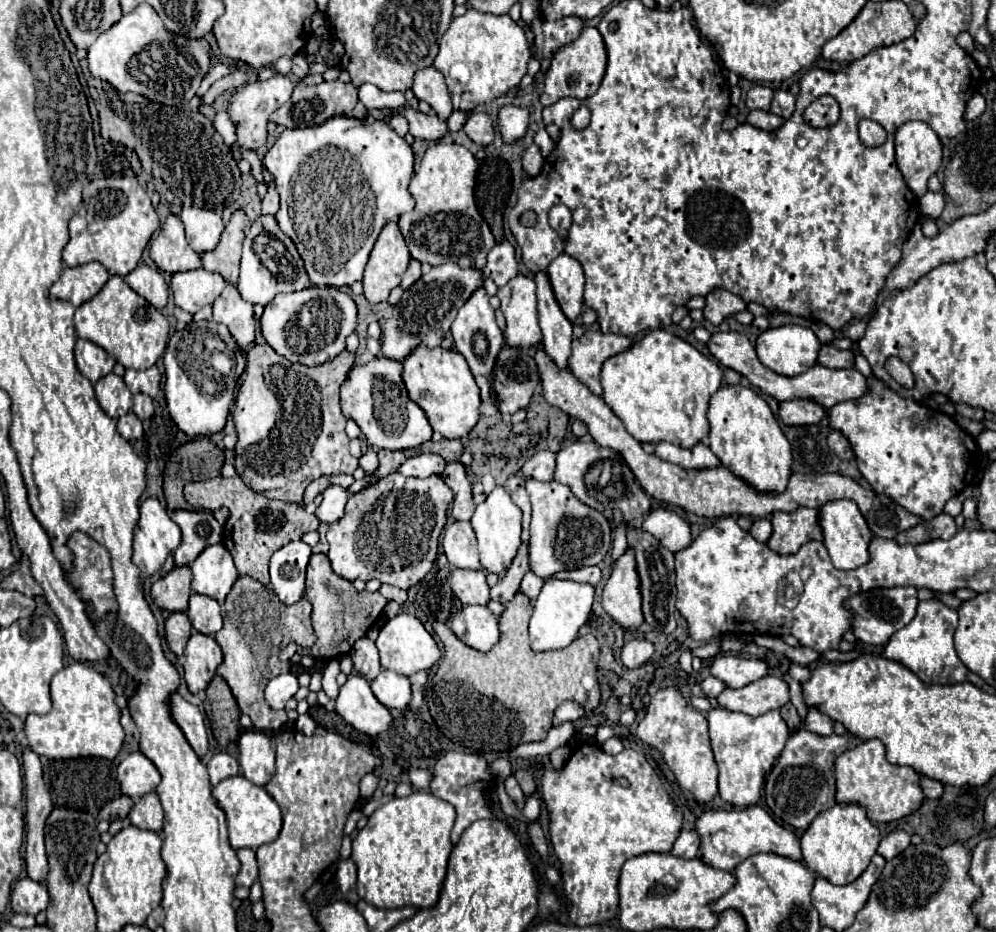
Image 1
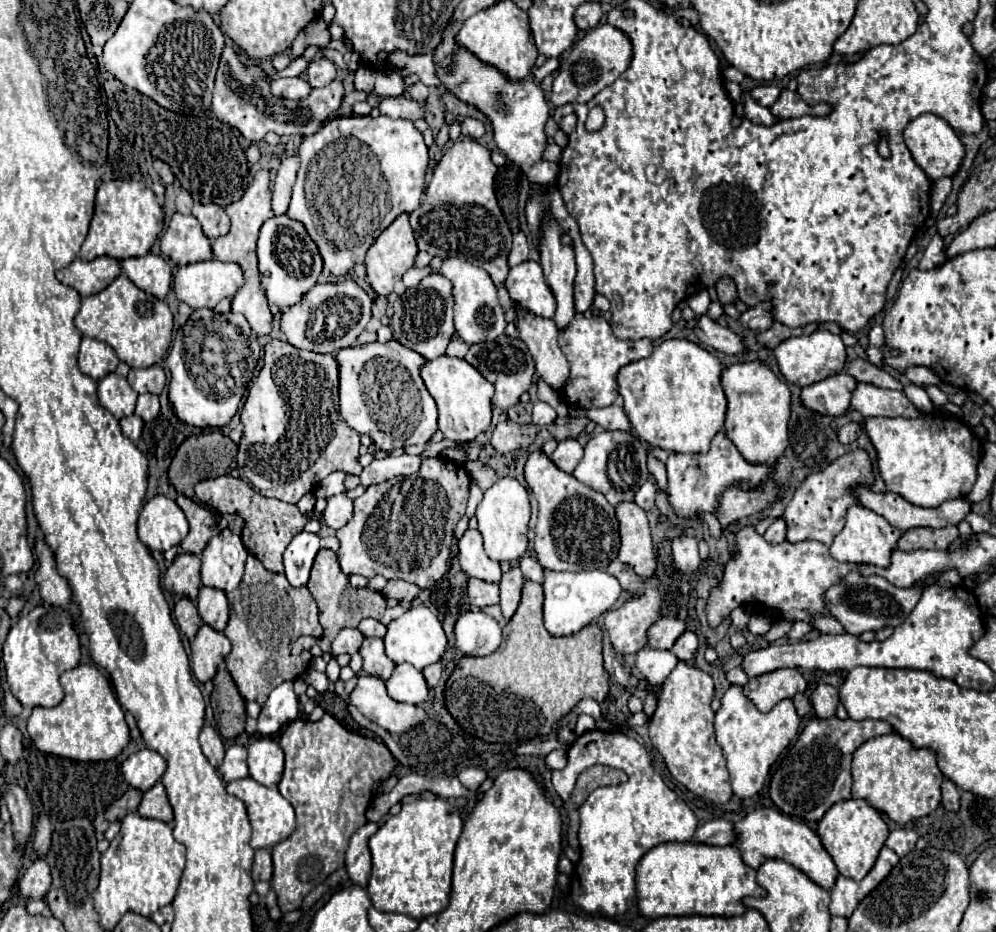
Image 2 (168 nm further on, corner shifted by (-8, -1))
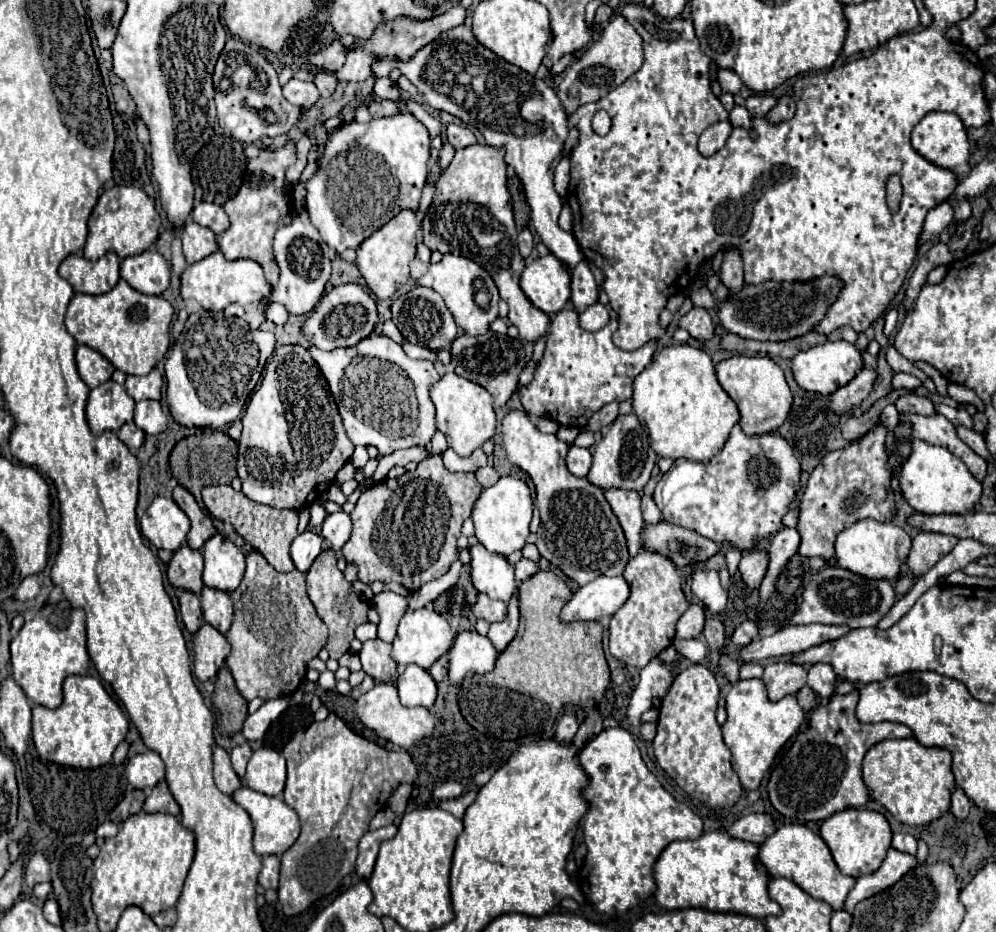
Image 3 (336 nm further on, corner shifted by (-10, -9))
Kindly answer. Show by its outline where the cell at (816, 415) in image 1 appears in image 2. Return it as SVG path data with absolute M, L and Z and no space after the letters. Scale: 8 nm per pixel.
M835 374L803 388L801 400L805 400L805 404L809 404L809 408L813 408L815 412L841 416L849 408L855 386L857 380L851 374Z

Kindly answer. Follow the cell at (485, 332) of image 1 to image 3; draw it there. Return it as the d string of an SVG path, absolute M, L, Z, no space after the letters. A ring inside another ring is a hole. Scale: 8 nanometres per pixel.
M445 254L441 262L431 264L427 268L427 272L415 280L415 286L427 286L431 290L435 290L437 294L441 294L441 298L445 300L447 308L451 310L455 324L467 334L467 336L483 336L487 332L491 332L491 324L499 318L499 292L497 286L493 282L493 278L473 260L463 258L463 256L453 256L453 254ZM459 270L459 272L455 272ZM479 290L487 290L489 294L489 306L481 308L475 302L475 294Z

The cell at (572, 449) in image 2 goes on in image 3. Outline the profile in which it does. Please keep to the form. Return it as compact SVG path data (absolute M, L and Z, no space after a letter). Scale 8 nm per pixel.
M573 444L567 452L565 462L567 462L567 468L573 476L583 478L583 476L587 476L589 468L591 468L591 452L587 448L579 448Z

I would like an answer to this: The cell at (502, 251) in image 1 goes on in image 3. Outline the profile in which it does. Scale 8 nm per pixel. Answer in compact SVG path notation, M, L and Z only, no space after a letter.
M525 228L523 232L519 232L517 244L519 244L519 252L521 252L521 256L527 258L527 256L531 254L531 250L533 250L533 236L531 236L531 232L529 232L527 228Z

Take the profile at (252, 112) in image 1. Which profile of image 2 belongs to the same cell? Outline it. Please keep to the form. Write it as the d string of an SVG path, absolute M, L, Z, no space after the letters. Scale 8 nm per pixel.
M277 78L271 84L271 92L275 96L281 98L289 98L289 100L303 100L309 96L313 88L309 86L309 82L301 80L301 78Z

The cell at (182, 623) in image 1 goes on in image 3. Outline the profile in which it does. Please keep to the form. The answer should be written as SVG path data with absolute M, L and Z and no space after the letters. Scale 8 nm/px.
M179 592L179 612L181 612L181 620L185 628L191 634L195 634L205 624L203 614L201 614L199 596L193 592Z

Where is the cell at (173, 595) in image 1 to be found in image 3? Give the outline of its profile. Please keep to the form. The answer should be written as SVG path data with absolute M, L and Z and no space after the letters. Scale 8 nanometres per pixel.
M183 544L167 564L167 580L175 588L183 588L187 592L199 594L203 588L203 556L199 550Z

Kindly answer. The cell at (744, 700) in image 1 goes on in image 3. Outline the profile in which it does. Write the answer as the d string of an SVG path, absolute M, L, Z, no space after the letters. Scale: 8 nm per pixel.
M773 662L765 666L763 684L767 688L769 700L781 700L787 694L797 694L807 684L807 670L791 662Z

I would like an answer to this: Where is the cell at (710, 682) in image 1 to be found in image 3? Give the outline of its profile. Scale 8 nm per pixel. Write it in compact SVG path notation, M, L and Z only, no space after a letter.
M743 664L741 666L741 680L751 680L751 678L761 678L763 676L763 668L759 664Z

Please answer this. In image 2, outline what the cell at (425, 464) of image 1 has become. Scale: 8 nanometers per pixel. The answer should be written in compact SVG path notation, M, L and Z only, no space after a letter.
M389 454L387 458L373 460L369 466L363 468L363 472L359 474L361 486L369 488L373 484L381 484L381 482L391 480L395 476L409 476L409 474L417 472L419 466L421 466L419 456L409 456L409 454L393 456L393 454Z

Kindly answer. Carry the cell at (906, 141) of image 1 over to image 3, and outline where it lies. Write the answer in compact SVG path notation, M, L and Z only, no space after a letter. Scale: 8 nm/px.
M931 112L927 114L915 128L911 134L911 146L931 164L939 166L939 168L947 168L955 174L957 182L967 178L967 172L971 172L971 144L967 140L967 132L963 128L963 122L959 120L957 114L949 114L949 112Z

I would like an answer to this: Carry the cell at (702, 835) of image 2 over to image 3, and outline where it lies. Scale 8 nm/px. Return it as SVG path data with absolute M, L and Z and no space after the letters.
M751 814L751 816L745 816L745 818L737 820L735 824L727 826L725 832L731 838L761 844L767 836L771 836L775 832L775 828L773 828L771 816L767 816L767 814Z

